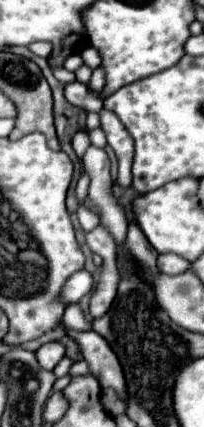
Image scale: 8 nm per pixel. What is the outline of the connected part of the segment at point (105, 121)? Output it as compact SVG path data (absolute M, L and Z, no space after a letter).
M106 108L100 112L100 124L106 132L108 144L116 152L118 158L118 184L122 188L132 186L132 158L134 158L134 140L130 132L124 128L124 124L118 120L118 116Z

